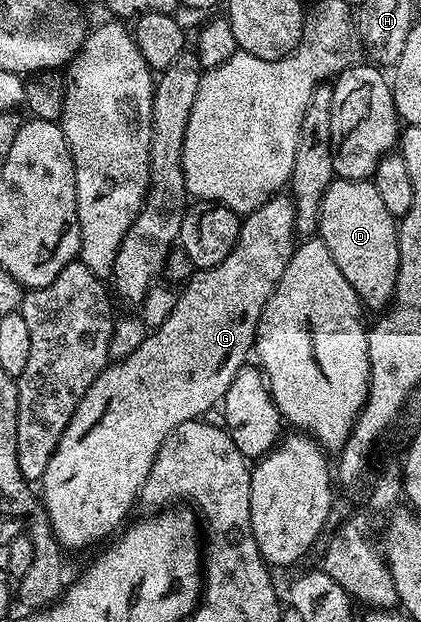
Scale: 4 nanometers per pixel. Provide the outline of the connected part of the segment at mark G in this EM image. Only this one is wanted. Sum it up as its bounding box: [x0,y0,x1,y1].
[38,193,297,548]

